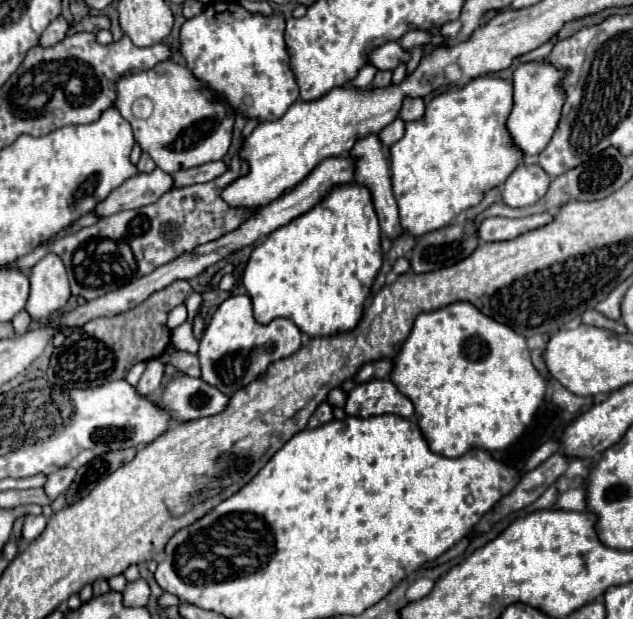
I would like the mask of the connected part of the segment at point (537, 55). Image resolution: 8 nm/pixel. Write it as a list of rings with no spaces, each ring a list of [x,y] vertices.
[[[552,37],[548,43],[544,43],[544,45],[540,45],[540,47],[532,49],[532,51],[528,51],[528,53],[524,53],[524,55],[520,55],[520,57],[518,57],[518,61],[522,61],[522,63],[526,63],[526,61],[542,61],[542,59],[546,57],[546,53],[550,53],[550,49],[552,49],[554,41],[558,41],[558,39],[556,39],[556,37]]]

